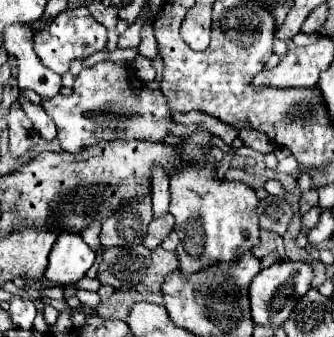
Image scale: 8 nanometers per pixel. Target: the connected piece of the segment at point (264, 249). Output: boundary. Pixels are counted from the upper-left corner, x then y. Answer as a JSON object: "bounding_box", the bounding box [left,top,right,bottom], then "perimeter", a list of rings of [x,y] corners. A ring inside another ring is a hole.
{"bounding_box":[252,232,288,260],"perimeter":[[[260,232],[260,244],[252,250],[252,254],[256,258],[264,258],[264,256],[270,256],[270,254],[278,254],[280,260],[288,260],[288,254],[284,250],[284,242],[278,234],[272,234],[272,232]]]}

